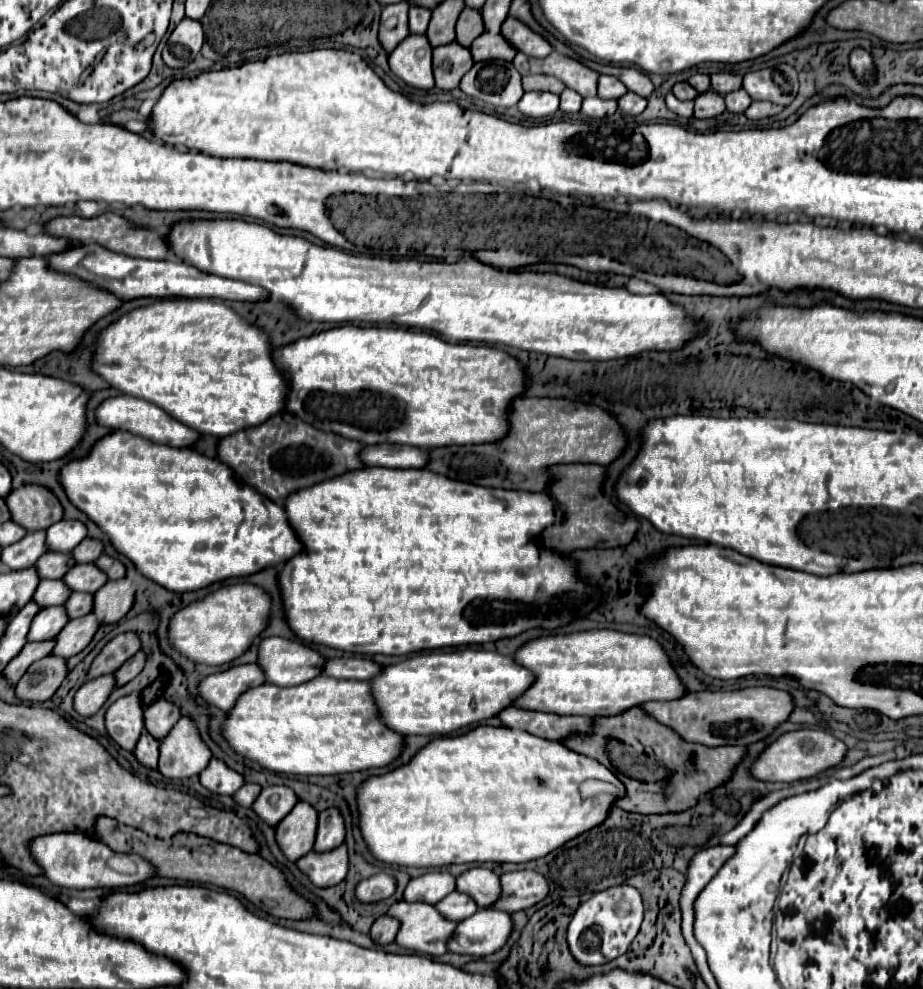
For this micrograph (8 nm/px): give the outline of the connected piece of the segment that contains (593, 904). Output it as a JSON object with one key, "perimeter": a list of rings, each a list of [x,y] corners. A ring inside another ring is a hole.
{"perimeter":[[[613,886],[581,904],[567,928],[569,952],[581,966],[601,966],[625,954],[643,922],[643,902],[635,888]]]}

